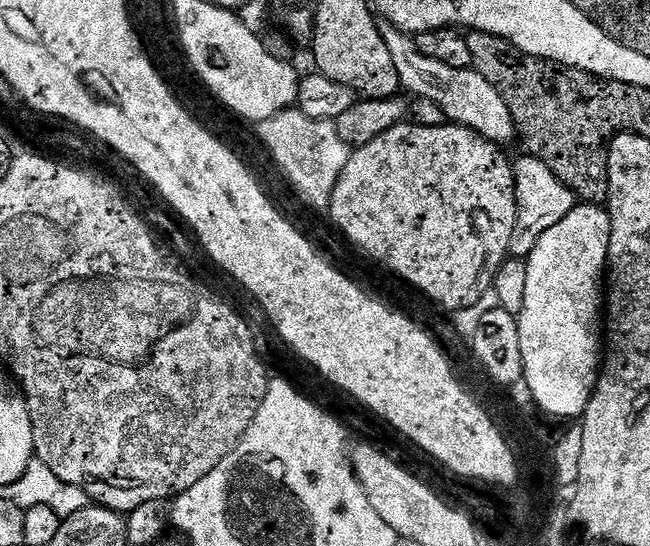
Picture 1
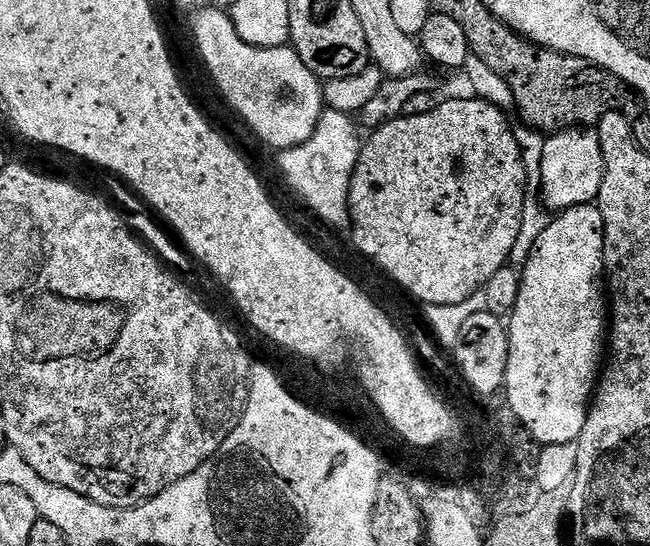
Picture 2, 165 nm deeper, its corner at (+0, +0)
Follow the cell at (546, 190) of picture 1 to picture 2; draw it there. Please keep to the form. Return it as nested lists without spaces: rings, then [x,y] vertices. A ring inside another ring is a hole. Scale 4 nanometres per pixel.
[[[591,127],[568,128],[565,132],[553,132],[544,141],[542,150],[542,186],[540,195],[544,197],[544,205],[553,213],[565,212],[568,208],[582,206],[599,201],[602,182],[604,181],[604,155],[599,131]]]

